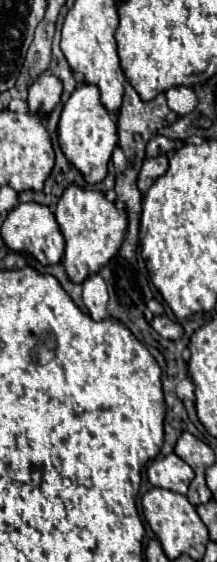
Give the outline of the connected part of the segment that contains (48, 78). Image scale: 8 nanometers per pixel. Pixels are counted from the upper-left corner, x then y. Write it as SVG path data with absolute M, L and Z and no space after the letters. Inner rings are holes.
M42 73L28 89L28 109L48 113L60 103L62 81L52 73Z

